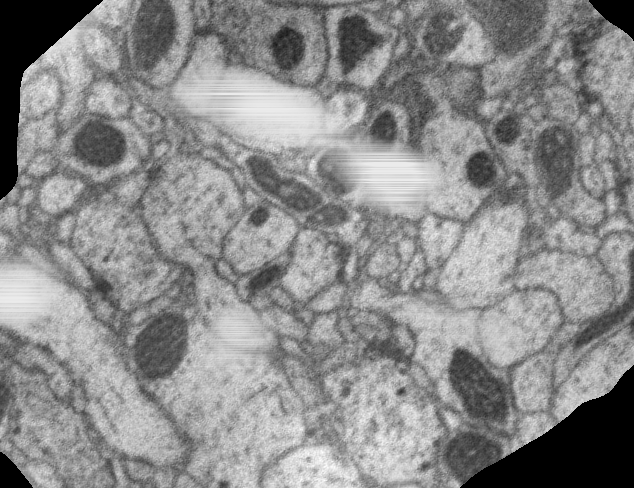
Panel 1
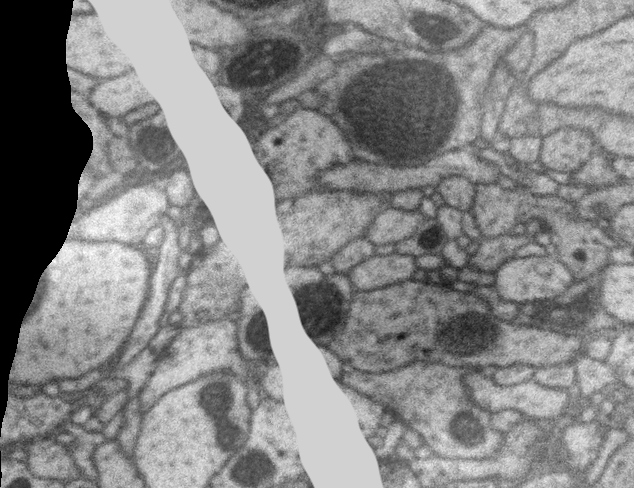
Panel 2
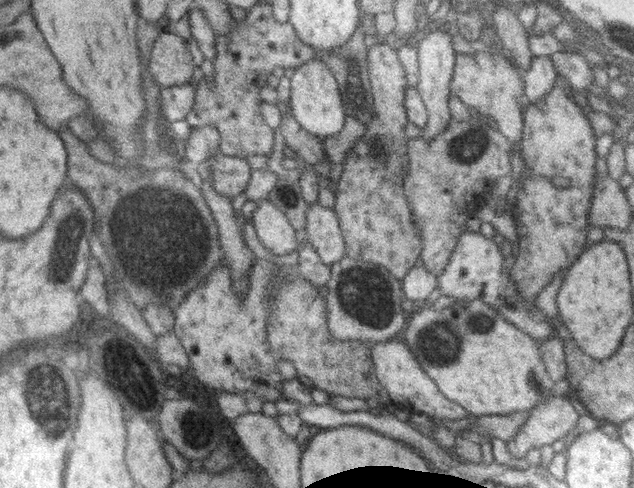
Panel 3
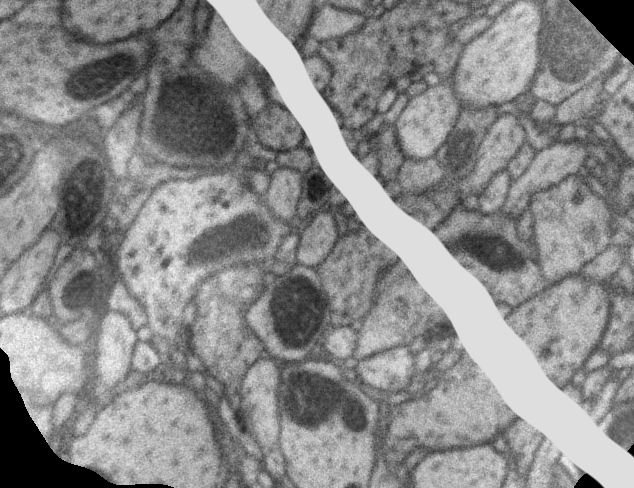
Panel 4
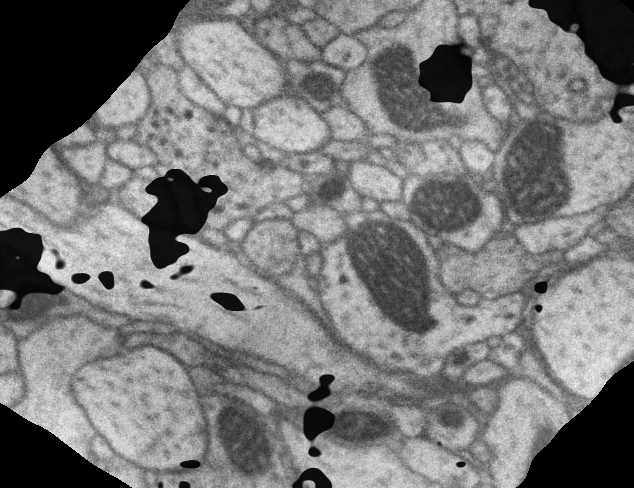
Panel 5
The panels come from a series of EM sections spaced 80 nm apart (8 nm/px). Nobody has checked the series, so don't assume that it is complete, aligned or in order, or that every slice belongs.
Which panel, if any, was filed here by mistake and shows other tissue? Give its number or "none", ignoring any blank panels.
1

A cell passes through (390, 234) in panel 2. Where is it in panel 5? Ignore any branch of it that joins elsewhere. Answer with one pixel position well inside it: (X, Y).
(328, 225)

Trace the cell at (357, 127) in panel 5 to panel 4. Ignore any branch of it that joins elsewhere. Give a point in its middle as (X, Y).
(416, 177)

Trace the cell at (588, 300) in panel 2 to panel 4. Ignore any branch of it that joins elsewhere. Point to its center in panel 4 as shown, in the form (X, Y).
(457, 156)

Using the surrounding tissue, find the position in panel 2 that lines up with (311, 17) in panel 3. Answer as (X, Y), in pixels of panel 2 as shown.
(615, 282)

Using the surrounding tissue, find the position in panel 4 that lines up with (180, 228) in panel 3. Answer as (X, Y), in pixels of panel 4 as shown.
(217, 132)

